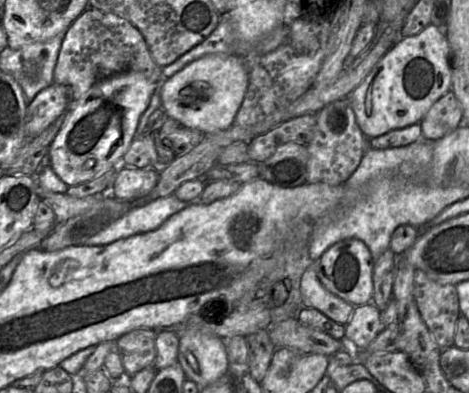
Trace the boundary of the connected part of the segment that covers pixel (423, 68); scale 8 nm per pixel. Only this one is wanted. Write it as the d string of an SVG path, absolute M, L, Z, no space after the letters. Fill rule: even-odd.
M429 24L420 33L402 37L378 61L366 78L349 95L356 122L366 138L420 123L432 105L451 90L451 50L445 33Z

